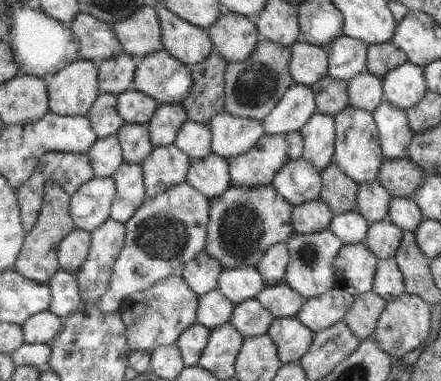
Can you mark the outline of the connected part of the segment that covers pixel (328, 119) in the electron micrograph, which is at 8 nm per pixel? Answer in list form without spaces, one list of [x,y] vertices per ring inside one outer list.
[[[317,112],[301,130],[305,139],[303,157],[320,170],[333,165],[337,143],[335,115]]]

